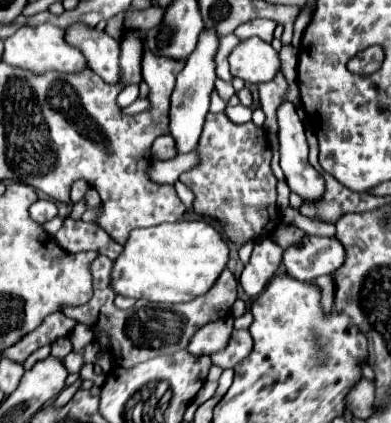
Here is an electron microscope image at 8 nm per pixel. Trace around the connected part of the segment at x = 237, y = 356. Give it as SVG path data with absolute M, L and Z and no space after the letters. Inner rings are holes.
M235 329L227 347L213 353L211 361L223 369L227 367L235 367L241 359L247 357L247 353L253 349L253 337L247 329Z

